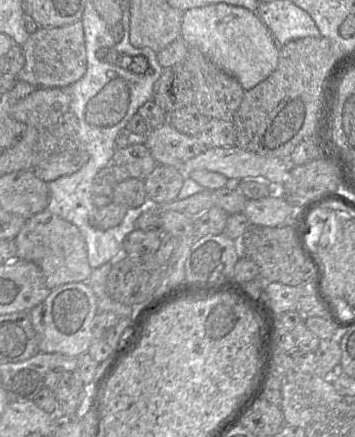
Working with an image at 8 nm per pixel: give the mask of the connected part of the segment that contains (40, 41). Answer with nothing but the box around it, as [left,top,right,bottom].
[17,19,87,88]

